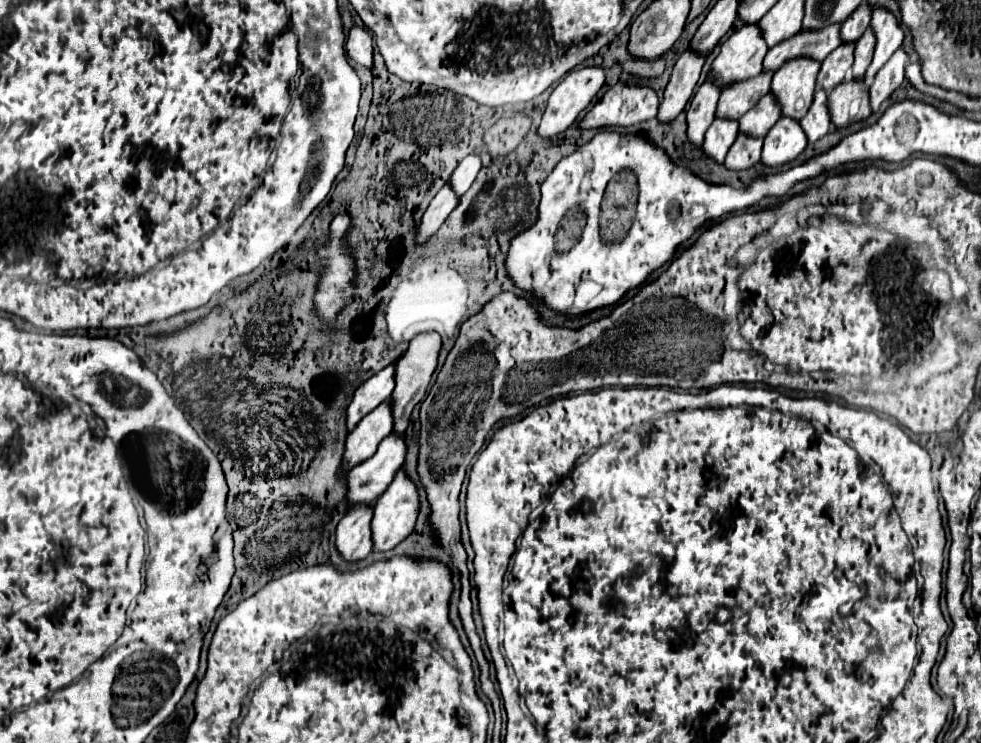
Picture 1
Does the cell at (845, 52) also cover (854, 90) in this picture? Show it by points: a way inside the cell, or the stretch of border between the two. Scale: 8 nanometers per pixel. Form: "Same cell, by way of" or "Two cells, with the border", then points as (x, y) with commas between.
Two cells, with the border (829, 93), (835, 87), (838, 87), (838, 84), (841, 84), (845, 79), (849, 78)

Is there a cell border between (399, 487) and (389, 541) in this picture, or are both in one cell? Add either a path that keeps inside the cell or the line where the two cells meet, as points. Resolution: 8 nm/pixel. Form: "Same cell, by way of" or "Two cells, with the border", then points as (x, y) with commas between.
Same cell, by way of (390, 509), (395, 530)

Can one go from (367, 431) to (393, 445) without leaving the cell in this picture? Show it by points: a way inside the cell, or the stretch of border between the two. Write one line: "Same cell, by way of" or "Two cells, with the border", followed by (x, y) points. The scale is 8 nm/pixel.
Two cells, with the border (346, 472), (349, 472), (354, 466), (373, 456), (380, 442), (385, 440), (386, 436), (389, 436), (393, 431)

